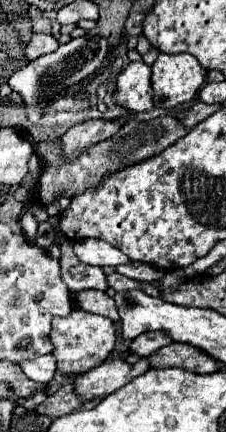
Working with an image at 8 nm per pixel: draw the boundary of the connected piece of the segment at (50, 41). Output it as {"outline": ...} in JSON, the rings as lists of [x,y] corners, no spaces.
{"outline":[[[33,33],[29,45],[25,47],[25,55],[29,61],[35,60],[45,53],[53,53],[59,47],[57,39],[53,35],[41,35],[41,33]]]}

